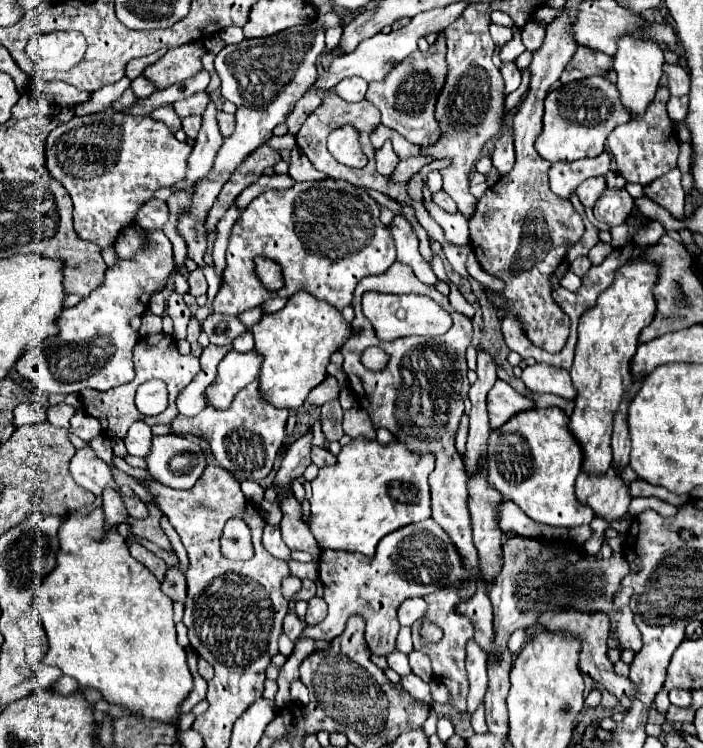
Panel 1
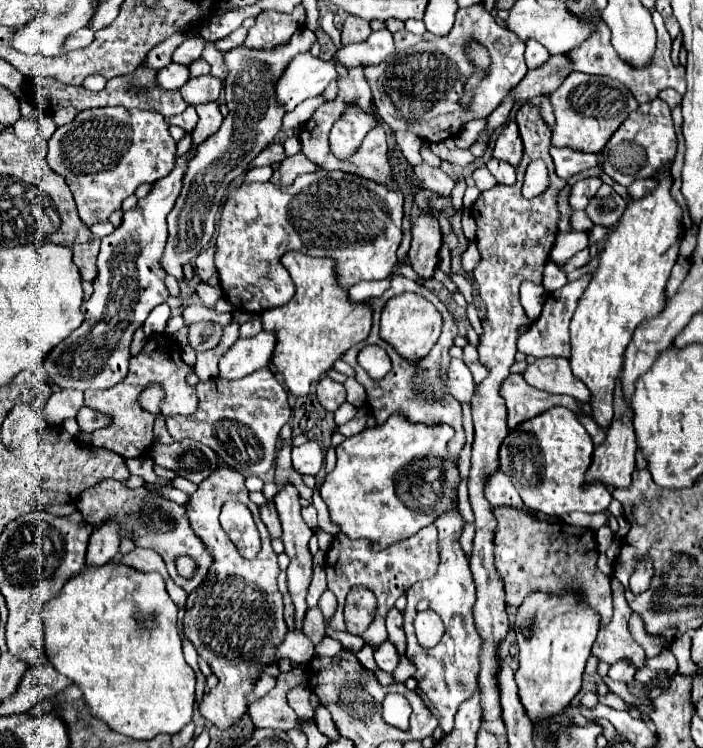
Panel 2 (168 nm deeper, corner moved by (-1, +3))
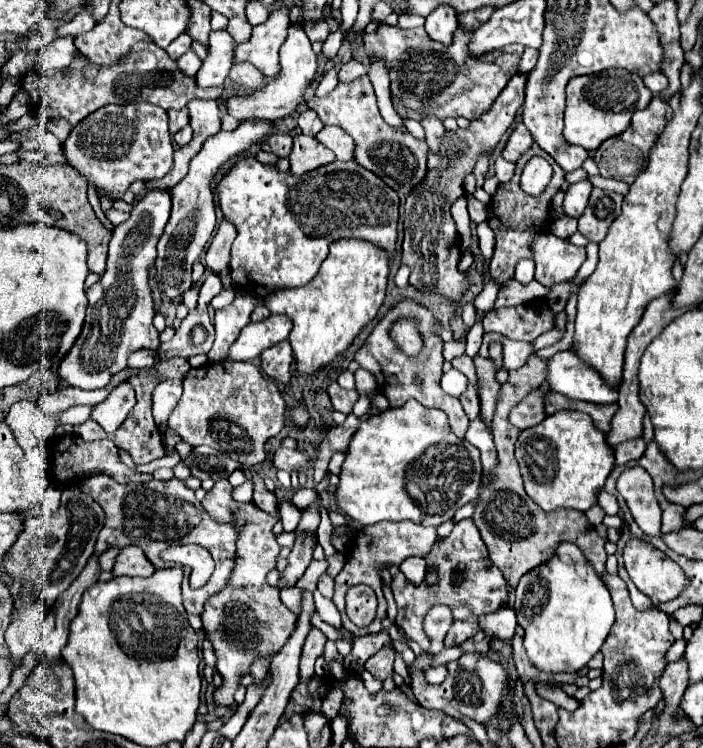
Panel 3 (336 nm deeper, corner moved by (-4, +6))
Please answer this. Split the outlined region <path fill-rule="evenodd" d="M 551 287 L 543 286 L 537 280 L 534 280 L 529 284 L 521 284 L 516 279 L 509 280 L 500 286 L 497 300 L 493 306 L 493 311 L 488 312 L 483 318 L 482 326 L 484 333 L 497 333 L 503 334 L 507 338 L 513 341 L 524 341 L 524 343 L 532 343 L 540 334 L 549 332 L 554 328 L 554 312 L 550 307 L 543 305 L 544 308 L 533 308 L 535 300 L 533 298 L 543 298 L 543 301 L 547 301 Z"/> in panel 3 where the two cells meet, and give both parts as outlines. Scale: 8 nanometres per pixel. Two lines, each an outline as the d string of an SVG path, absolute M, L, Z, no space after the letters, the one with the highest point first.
M516 279L509 280L509 282L500 286L492 310L527 305L535 302L533 298L539 298L539 296L543 298L543 301L547 301L550 292L551 287L543 286L534 279L529 284L521 284Z
M535 304L498 308L483 318L484 333L503 334L513 341L532 343L540 334L554 328L554 312L550 307L533 308Z

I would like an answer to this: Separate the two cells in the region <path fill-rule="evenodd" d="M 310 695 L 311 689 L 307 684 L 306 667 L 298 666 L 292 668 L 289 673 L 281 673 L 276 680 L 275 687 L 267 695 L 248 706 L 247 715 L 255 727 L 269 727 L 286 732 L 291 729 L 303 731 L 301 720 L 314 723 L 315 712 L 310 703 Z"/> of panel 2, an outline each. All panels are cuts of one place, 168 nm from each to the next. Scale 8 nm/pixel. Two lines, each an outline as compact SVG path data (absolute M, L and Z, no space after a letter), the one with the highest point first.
M298 666L292 668L289 673L281 673L275 687L267 695L248 706L247 715L253 725L286 732L291 729L303 731L300 718L287 701L288 691L303 682L307 682L306 667Z
M303 682L299 686L293 687L288 691L287 701L300 720L314 723L315 712L310 703L310 695L310 687L308 687L307 682Z

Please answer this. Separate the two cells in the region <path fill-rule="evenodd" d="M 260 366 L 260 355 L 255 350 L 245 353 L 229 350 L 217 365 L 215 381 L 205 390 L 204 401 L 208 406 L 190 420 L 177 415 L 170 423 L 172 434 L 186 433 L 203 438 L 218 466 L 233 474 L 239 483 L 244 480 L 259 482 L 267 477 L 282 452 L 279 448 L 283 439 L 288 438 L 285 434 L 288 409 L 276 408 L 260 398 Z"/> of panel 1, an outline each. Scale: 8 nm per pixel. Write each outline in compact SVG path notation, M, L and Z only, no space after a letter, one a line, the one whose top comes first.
M235 349L229 350L217 365L215 381L211 382L210 386L207 386L204 394L204 401L208 406L213 407L214 410L227 410L231 407L231 403L233 403L236 394L247 387L248 384L258 379L260 366L260 355L256 353L255 350L245 353L237 352Z
M258 379L239 391L231 407L227 410L214 410L206 406L197 416L188 420L177 415L170 423L172 434L192 434L207 442L208 450L217 459L218 466L233 474L239 483L244 480L259 482L267 477L281 454L283 439L287 440L286 422L288 409L276 408L263 401L259 395Z

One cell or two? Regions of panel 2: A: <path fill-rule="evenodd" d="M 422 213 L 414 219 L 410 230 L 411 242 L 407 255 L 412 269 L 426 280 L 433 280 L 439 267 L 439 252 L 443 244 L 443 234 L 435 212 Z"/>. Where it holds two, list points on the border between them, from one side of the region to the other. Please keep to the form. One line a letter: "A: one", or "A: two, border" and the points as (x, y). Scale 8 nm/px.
A: one

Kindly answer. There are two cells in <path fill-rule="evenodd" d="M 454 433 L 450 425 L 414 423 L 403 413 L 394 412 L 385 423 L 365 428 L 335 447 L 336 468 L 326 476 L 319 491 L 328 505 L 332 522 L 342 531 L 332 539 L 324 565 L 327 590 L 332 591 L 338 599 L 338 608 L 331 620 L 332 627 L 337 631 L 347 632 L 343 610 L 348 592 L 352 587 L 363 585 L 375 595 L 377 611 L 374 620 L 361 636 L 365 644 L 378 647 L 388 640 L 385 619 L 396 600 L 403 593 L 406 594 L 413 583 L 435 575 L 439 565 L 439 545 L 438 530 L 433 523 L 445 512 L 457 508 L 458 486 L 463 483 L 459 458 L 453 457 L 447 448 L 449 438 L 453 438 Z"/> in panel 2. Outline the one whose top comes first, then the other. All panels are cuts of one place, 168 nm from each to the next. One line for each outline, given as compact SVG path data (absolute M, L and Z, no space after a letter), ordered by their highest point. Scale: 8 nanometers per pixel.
M394 412L388 417L385 423L376 424L375 427L365 428L361 433L344 439L338 447L335 447L337 455L336 468L326 476L324 483L319 489L321 498L324 499L324 503L328 505L329 516L332 522L341 528L341 533L346 534L348 539L371 541L372 550L380 551L385 549L386 546L389 546L389 544L392 544L392 542L415 535L417 531L421 531L421 529L427 527L427 525L432 525L436 522L436 519L439 519L445 512L457 508L457 491L458 486L463 483L463 477L460 476L459 458L453 457L447 448L449 438L453 438L454 433L454 428L450 427L450 425L444 423L414 423L408 420L403 413Z
M427 525L417 531L415 535L392 542L380 551L372 550L371 541L364 539L350 540L344 533L339 533L334 539L326 554L324 565L327 575L327 590L332 591L338 599L338 608L333 613L331 624L337 631L347 632L343 610L345 599L352 587L363 585L372 591L377 599L377 611L372 623L364 631L362 640L371 647L378 647L388 640L385 625L386 614L395 606L396 600L406 594L406 590L413 583L426 580L435 575L439 565L438 530Z

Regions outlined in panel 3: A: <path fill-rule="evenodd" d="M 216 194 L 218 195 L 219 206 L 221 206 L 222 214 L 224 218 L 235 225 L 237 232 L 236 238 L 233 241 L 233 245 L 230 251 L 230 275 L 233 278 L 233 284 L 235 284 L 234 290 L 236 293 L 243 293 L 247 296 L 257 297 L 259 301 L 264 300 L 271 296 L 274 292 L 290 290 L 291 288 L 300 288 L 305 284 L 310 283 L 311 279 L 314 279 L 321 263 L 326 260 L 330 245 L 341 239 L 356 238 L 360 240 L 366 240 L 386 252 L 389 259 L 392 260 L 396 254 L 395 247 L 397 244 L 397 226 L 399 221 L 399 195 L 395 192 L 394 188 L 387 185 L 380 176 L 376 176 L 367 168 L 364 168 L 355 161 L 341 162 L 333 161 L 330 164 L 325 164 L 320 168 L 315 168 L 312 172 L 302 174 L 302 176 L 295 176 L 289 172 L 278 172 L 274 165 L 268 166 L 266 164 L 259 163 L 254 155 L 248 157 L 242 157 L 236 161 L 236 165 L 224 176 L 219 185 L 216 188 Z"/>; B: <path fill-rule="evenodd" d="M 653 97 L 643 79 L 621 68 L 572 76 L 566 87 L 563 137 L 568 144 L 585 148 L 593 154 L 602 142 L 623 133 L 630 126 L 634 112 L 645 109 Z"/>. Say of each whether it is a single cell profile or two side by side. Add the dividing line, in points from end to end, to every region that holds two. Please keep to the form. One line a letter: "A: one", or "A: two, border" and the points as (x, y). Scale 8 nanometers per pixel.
A: one
B: one

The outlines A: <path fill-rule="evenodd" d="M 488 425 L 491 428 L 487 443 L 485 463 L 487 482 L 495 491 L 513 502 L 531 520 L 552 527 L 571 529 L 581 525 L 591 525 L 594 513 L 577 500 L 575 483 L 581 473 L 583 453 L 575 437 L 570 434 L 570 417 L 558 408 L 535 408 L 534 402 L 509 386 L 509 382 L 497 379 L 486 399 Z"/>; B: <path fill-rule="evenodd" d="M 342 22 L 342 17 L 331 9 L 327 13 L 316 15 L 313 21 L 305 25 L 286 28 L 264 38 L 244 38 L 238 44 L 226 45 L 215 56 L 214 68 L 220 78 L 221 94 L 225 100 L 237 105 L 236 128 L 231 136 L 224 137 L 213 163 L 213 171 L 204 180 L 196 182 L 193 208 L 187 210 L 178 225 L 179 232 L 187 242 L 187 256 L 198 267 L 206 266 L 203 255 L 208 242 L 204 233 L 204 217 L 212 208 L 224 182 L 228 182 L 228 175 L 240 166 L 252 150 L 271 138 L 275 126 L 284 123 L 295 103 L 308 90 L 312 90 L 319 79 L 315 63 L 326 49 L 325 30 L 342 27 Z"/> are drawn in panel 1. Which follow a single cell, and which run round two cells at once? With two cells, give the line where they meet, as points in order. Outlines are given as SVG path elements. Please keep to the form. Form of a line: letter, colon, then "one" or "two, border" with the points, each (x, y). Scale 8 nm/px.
A: two, border (534, 407), (522, 409), (499, 427), (491, 429)
B: one

